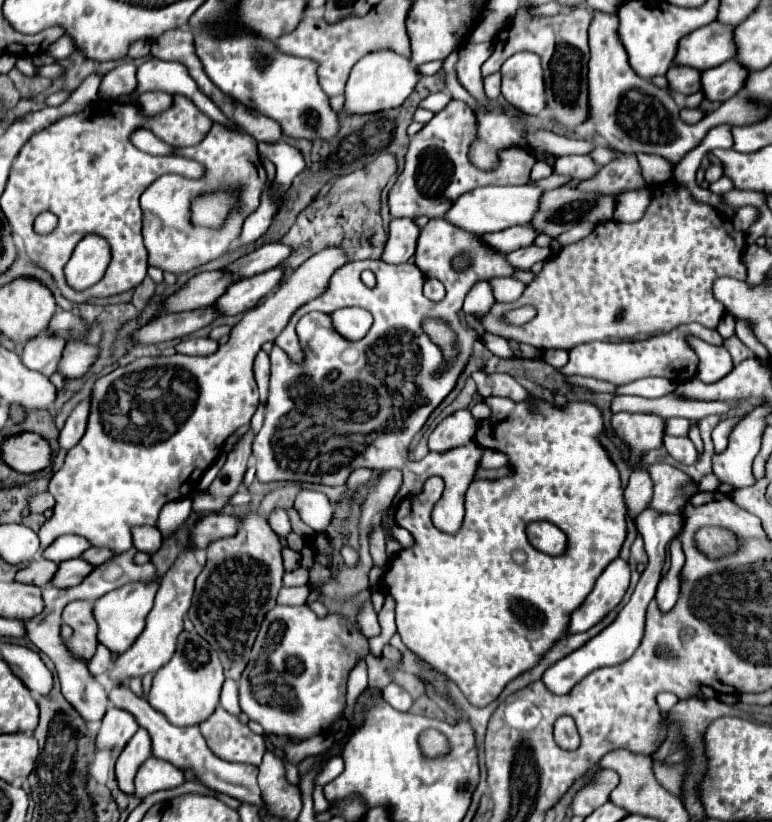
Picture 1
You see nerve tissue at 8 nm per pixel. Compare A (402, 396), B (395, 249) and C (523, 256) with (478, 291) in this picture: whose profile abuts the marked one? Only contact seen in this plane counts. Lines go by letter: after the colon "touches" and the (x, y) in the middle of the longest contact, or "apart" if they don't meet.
A: touches (470, 289)
B: apart
C: apart

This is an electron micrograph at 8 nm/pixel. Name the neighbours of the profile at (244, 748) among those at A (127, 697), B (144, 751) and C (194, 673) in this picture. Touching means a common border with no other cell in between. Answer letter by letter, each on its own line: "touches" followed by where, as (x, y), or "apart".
A: touches (219, 756)
B: apart
C: touches (209, 714)

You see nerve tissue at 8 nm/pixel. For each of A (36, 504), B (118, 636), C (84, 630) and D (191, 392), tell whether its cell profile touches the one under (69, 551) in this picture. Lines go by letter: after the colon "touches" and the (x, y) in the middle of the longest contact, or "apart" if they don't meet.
A: apart
B: apart
C: apart
D: touches (69, 534)

